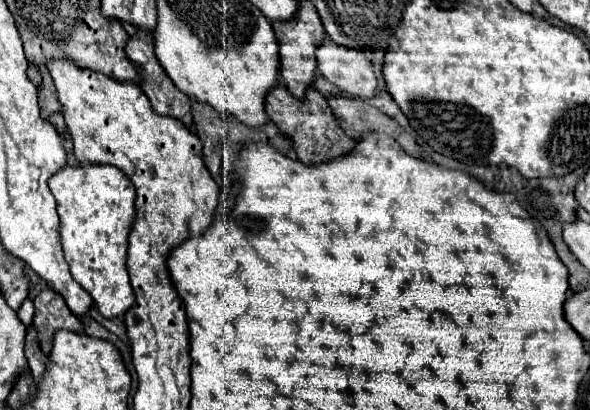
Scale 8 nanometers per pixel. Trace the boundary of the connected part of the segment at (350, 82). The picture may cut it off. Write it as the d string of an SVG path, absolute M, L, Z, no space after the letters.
M323 40L321 46L317 46L315 58L319 74L333 82L341 92L361 100L375 96L377 78L371 62L357 50Z

